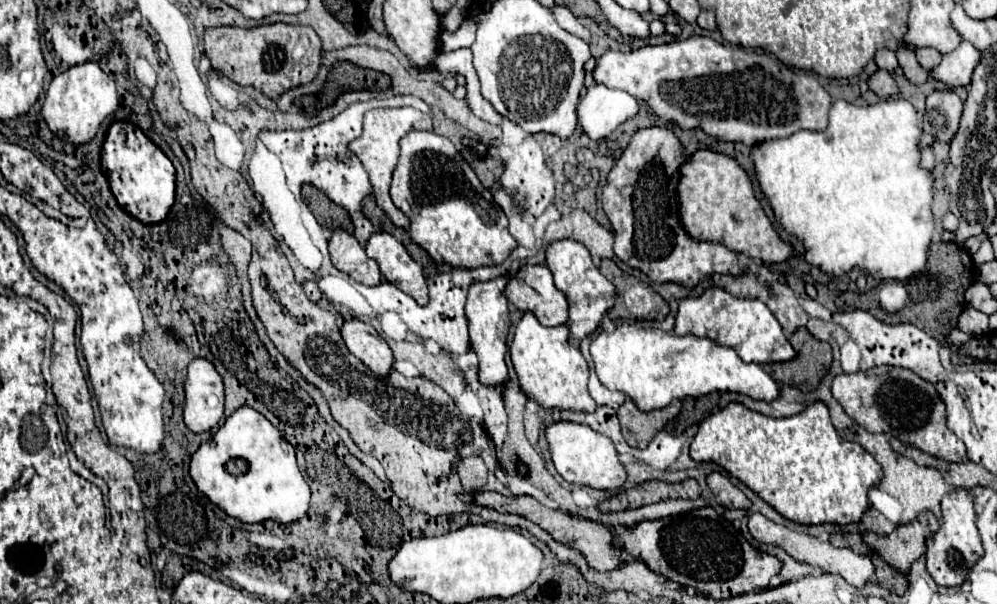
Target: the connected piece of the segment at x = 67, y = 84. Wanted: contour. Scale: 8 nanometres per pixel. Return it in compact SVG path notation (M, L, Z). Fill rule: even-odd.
M88 61L82 65L74 65L52 79L44 97L42 117L56 137L80 145L80 143L88 143L96 135L100 123L116 109L118 109L118 93L114 79L110 79L100 69L98 63Z

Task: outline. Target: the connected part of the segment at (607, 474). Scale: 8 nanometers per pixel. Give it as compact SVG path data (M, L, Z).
M558 421L546 429L546 441L552 453L552 461L556 471L574 485L588 485L592 489L618 489L626 481L624 465L618 459L616 447L612 439L590 429L584 423Z

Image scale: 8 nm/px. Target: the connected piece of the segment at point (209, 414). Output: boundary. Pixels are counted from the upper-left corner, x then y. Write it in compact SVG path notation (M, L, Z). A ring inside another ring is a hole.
M194 359L188 365L184 423L190 431L202 433L218 425L224 415L224 383L208 359Z

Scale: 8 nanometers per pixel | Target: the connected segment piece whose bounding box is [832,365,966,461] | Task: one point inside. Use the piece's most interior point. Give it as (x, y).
(894, 400)

